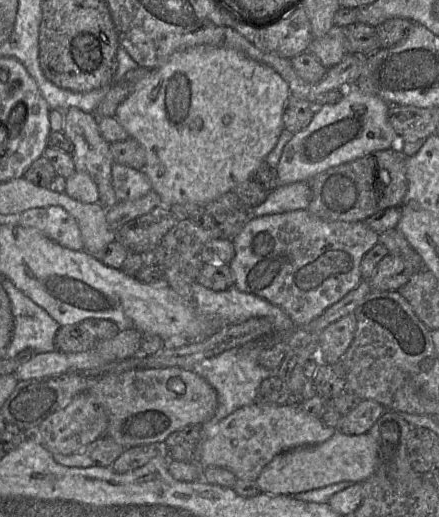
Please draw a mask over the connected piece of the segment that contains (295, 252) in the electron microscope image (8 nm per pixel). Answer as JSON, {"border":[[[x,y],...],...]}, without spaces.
{"border":[[[307,209],[252,217],[239,234],[232,239],[235,255],[229,263],[234,286],[245,293],[261,297],[280,307],[296,328],[305,326],[320,316],[353,290],[363,280],[361,261],[379,241],[379,234],[365,221],[325,221]]]}

